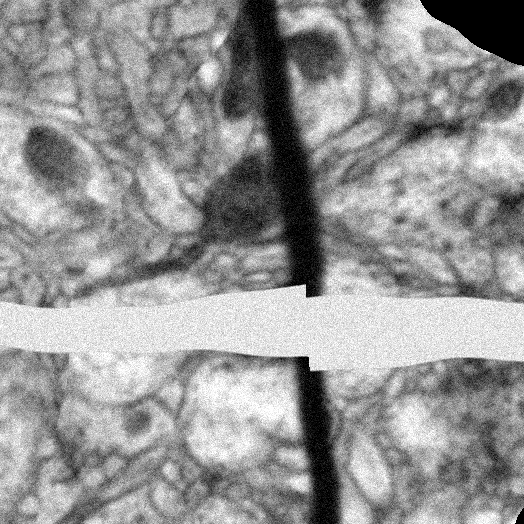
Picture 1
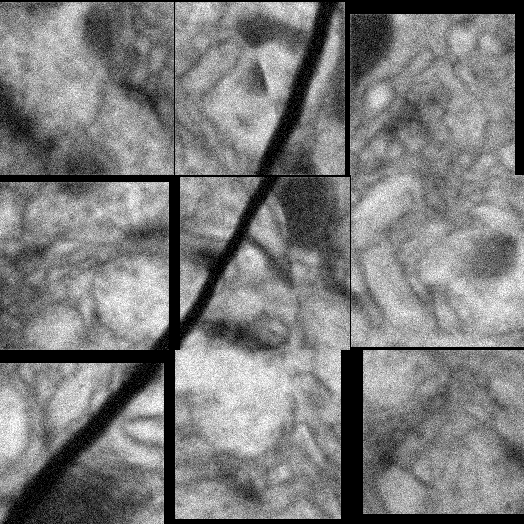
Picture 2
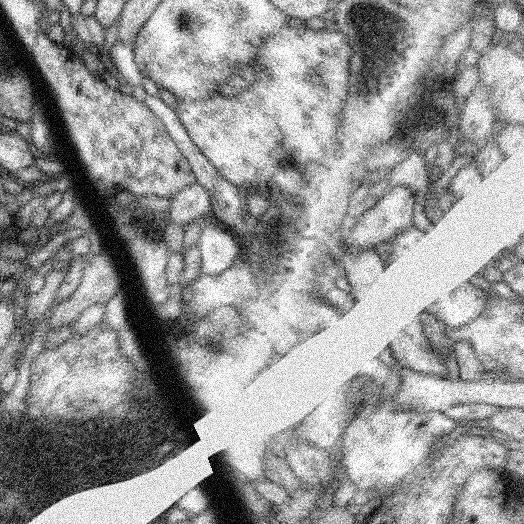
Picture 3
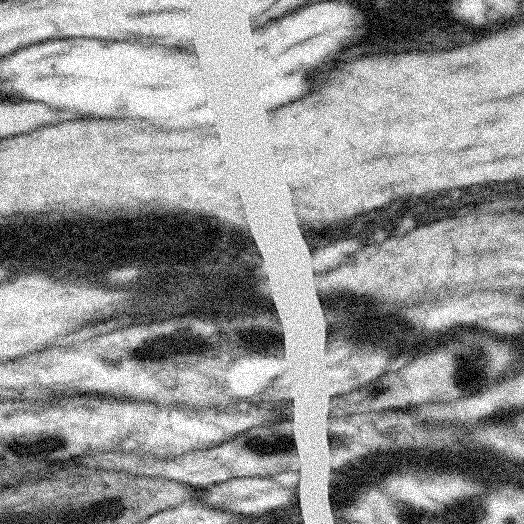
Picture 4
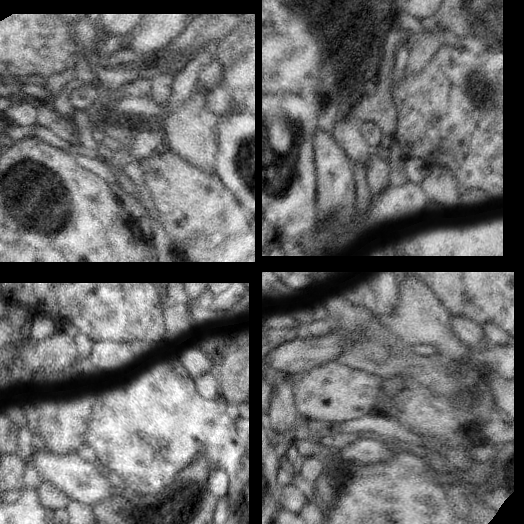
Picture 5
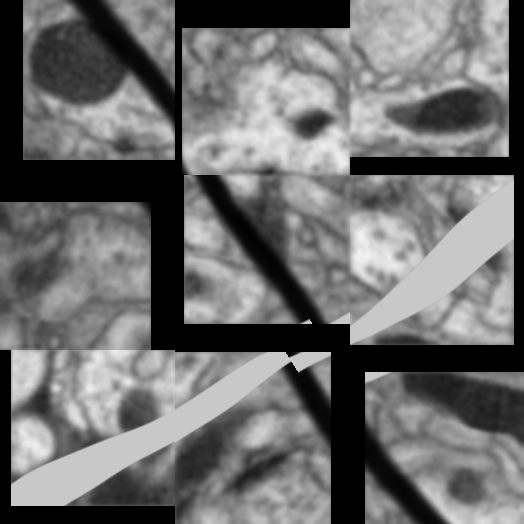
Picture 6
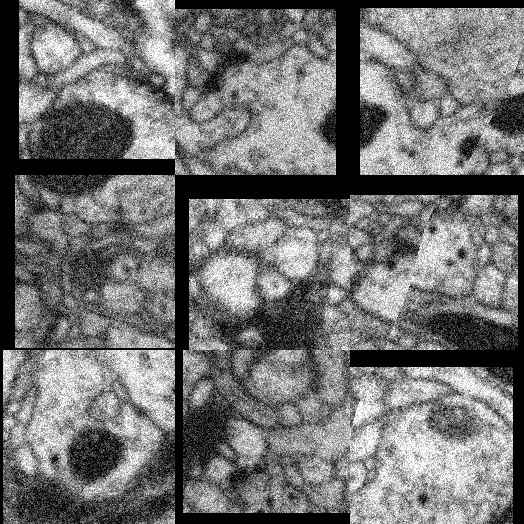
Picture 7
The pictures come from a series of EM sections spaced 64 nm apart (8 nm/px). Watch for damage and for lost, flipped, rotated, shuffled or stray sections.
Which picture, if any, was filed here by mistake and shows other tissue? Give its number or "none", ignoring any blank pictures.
4

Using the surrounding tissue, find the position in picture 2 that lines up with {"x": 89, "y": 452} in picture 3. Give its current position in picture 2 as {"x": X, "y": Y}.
{"x": 71, "y": 505}

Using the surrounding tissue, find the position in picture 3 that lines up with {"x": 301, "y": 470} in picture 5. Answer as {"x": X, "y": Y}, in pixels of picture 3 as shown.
{"x": 465, "y": 167}

